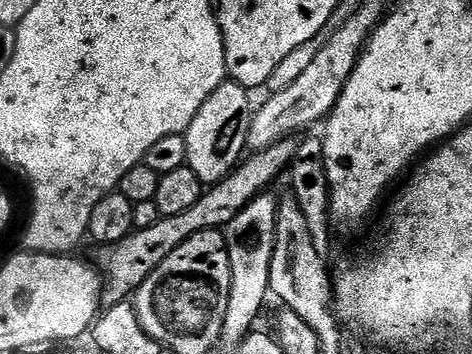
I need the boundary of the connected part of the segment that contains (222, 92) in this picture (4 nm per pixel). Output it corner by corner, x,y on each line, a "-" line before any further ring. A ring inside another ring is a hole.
226,81
207,97
203,109
195,113
195,121
185,130
187,141
187,165
195,169
195,177
203,185
222,183
242,162
246,154
247,133
251,129
251,121
255,110
255,103
249,100
250,88
240,87
237,83

